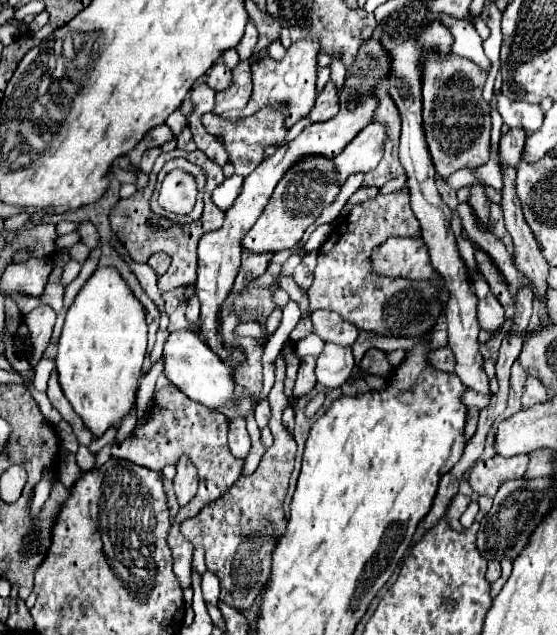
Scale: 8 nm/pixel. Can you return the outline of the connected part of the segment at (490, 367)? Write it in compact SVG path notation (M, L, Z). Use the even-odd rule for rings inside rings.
M485 343L480 345L480 353L483 357L483 368L487 376L491 379L495 376L495 362L490 357L490 353L485 346Z

